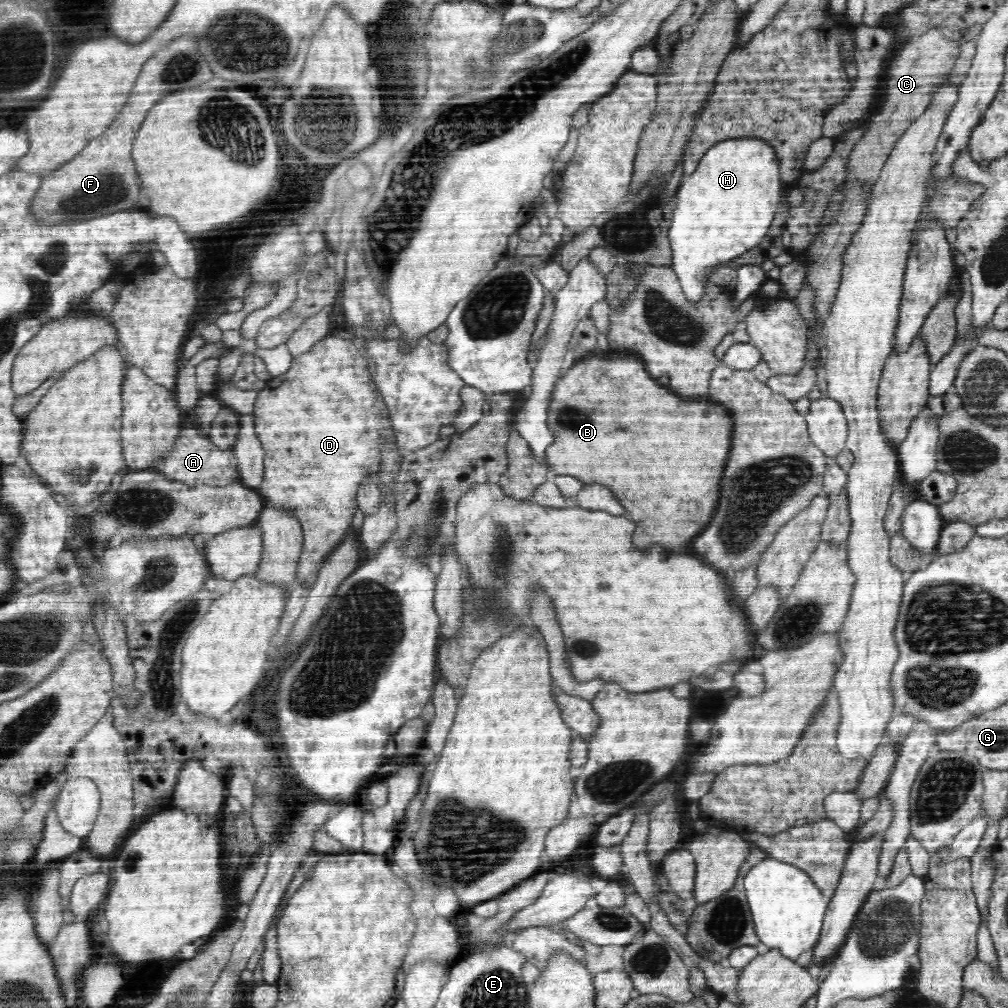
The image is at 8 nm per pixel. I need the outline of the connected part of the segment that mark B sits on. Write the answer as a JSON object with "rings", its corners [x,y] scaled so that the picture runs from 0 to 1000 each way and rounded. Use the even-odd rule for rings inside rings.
{"rings":[[[597,351],[581,354],[581,357],[573,358],[571,363],[566,363],[562,373],[550,382],[543,415],[550,438],[541,446],[540,457],[545,463],[546,471],[563,470],[570,472],[580,481],[603,482],[617,498],[617,502],[623,502],[621,506],[633,520],[631,528],[639,526],[639,530],[643,530],[645,522],[647,532],[629,534],[629,542],[641,546],[641,542],[647,542],[653,532],[655,540],[659,540],[661,544],[667,534],[669,548],[675,548],[683,538],[687,538],[687,534],[692,532],[692,528],[700,524],[702,516],[710,506],[714,492],[714,474],[724,448],[726,413],[720,411],[720,403],[716,405],[702,397],[681,399],[673,395],[671,391],[651,381],[645,371],[641,371],[639,361],[640,359],[633,355]]]}

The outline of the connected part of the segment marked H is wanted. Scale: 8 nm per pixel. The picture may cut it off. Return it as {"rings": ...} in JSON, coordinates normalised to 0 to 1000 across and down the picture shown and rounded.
{"rings":[[[752,136],[723,137],[711,141],[698,152],[690,170],[676,179],[664,227],[666,265],[686,302],[691,303],[696,296],[700,296],[701,274],[712,263],[722,262],[758,238],[775,204],[777,193],[772,156],[768,148]]]}

